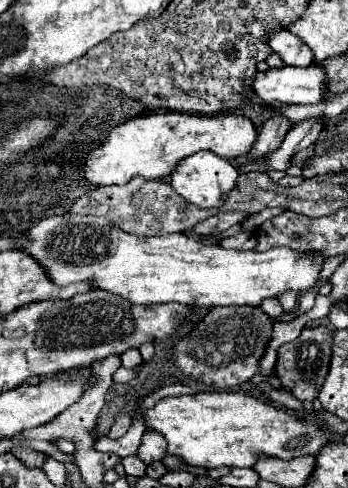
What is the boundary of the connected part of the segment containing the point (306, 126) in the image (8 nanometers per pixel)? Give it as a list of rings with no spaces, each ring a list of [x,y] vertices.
[[[307,119],[307,121],[299,121],[293,129],[289,129],[289,133],[285,135],[281,147],[265,161],[265,163],[253,163],[249,161],[241,173],[249,173],[249,171],[271,171],[271,169],[279,169],[285,171],[289,167],[289,159],[299,151],[305,149],[309,145],[315,143],[315,139],[319,137],[323,129],[321,119]]]

